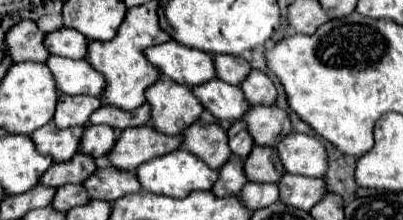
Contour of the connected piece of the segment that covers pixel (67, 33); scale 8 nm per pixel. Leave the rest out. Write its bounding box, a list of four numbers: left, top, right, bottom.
[45,28,89,58]

